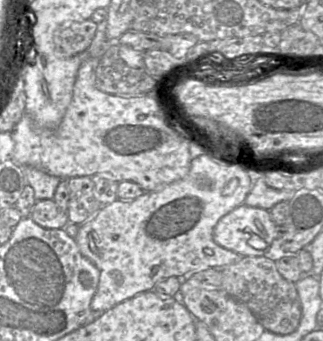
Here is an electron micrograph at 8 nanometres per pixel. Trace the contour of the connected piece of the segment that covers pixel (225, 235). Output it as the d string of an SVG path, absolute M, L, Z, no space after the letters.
M244 204L223 216L213 229L214 242L241 257L264 256L277 235L269 211Z

